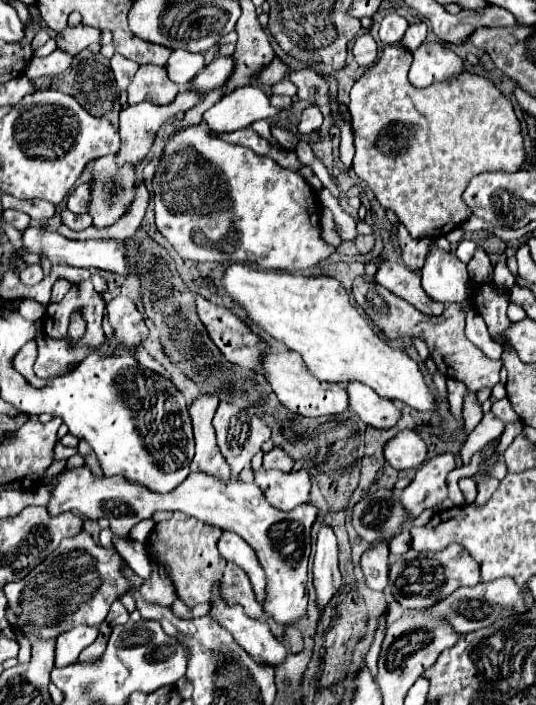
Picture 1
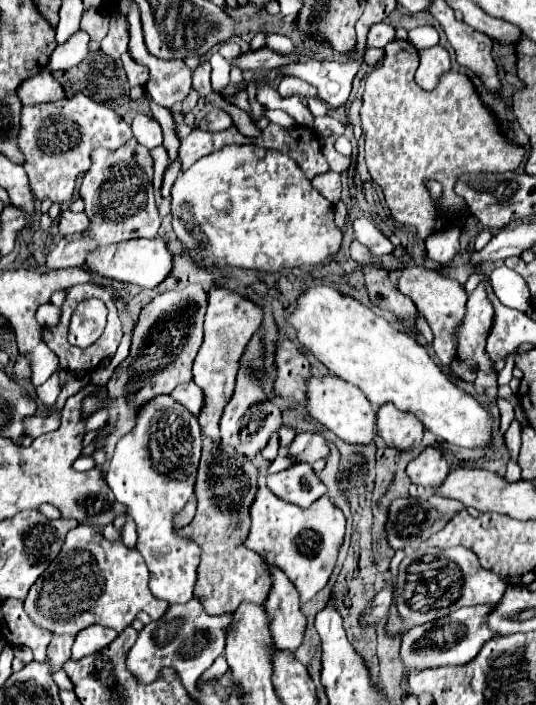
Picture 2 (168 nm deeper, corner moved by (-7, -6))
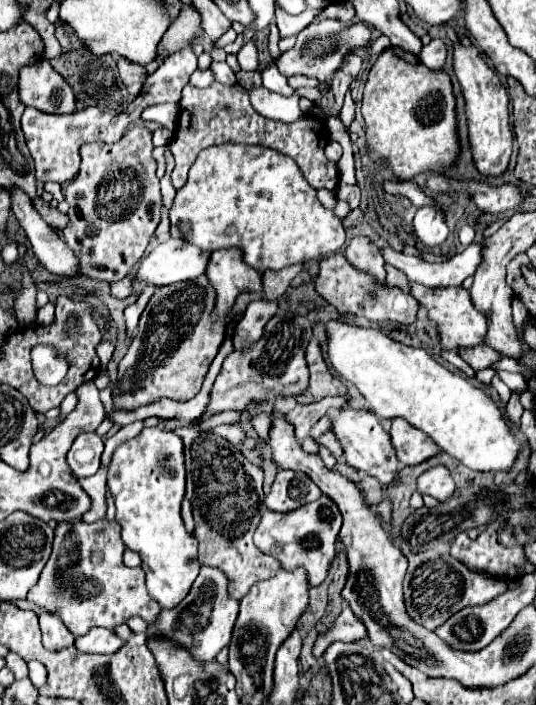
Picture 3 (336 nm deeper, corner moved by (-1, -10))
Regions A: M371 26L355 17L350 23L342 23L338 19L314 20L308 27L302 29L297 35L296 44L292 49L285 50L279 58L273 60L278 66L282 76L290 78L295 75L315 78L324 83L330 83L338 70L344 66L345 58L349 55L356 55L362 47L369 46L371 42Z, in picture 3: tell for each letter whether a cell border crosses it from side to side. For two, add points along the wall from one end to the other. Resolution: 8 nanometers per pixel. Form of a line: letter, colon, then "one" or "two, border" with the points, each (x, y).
A: one

